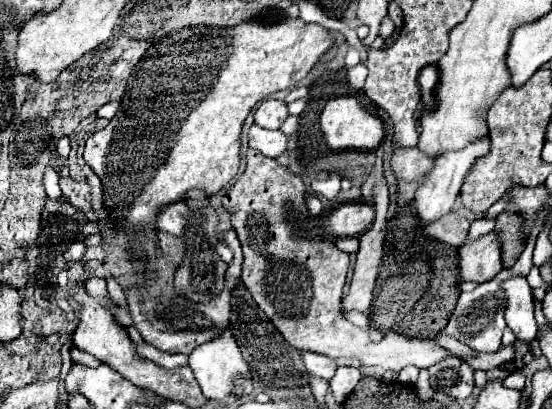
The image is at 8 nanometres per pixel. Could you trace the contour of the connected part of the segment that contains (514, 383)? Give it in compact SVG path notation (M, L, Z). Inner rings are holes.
M515 370L515 372L511 372L511 374L503 380L503 384L505 384L505 386L509 386L509 388L515 388L515 390L521 390L521 388L525 386L523 370Z

